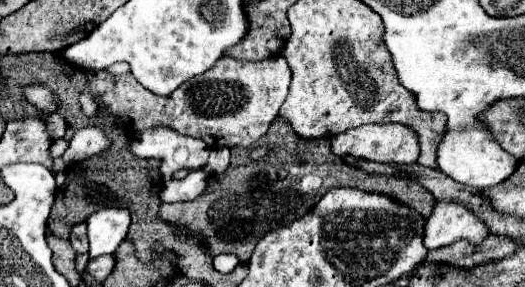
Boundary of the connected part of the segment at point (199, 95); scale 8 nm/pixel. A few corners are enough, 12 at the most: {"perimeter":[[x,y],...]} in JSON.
{"perimeter":[[222,57],[160,97],[88,71],[132,131],[166,125],[210,149],[252,147],[278,117],[284,57]]}

